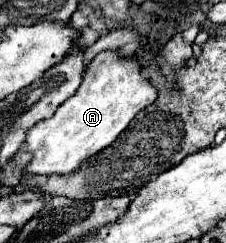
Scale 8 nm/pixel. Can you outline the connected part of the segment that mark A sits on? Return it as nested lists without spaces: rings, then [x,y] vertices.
[[[100,52],[86,68],[84,82],[78,88],[78,92],[70,100],[66,100],[66,104],[62,104],[62,108],[58,108],[58,112],[52,118],[40,120],[34,128],[30,128],[26,136],[26,148],[34,152],[34,160],[26,166],[26,176],[30,174],[50,176],[54,172],[58,174],[74,172],[84,160],[110,146],[118,138],[118,134],[132,122],[132,118],[140,110],[150,106],[156,98],[158,98],[158,90],[150,84],[148,76],[142,74],[142,66],[136,58],[124,58],[118,52]]]

